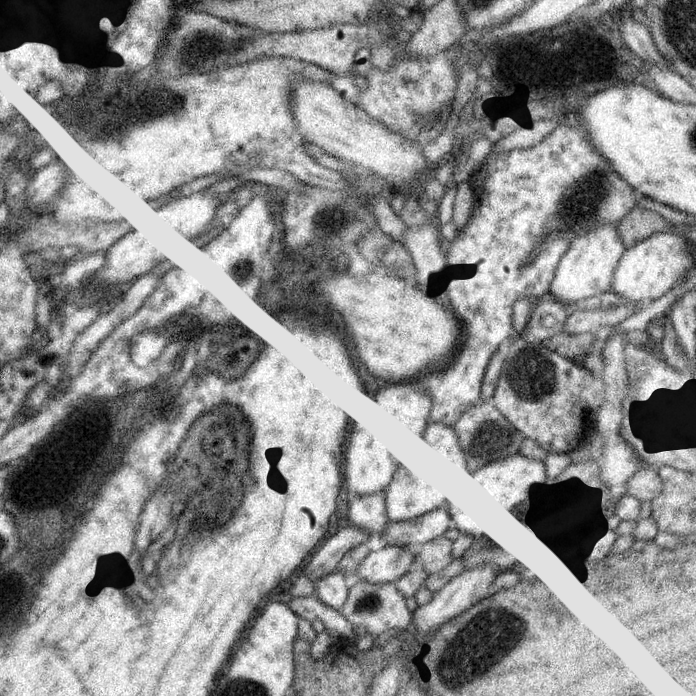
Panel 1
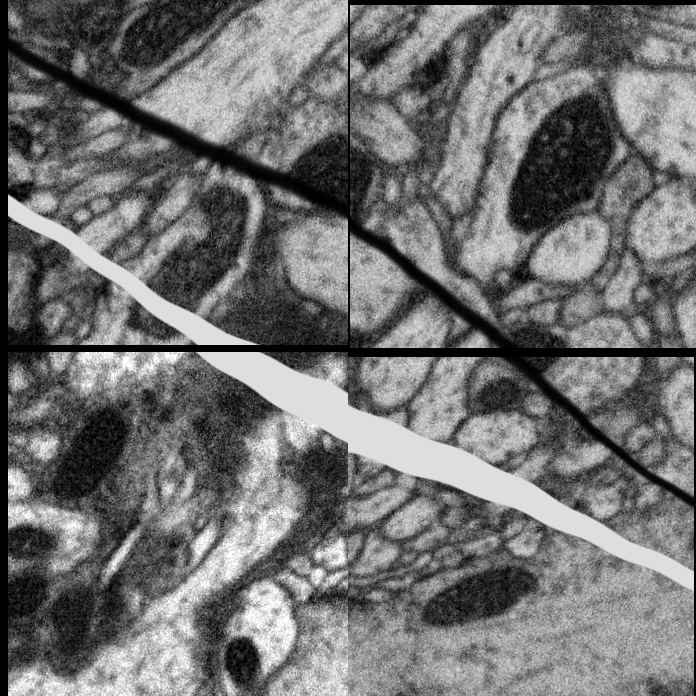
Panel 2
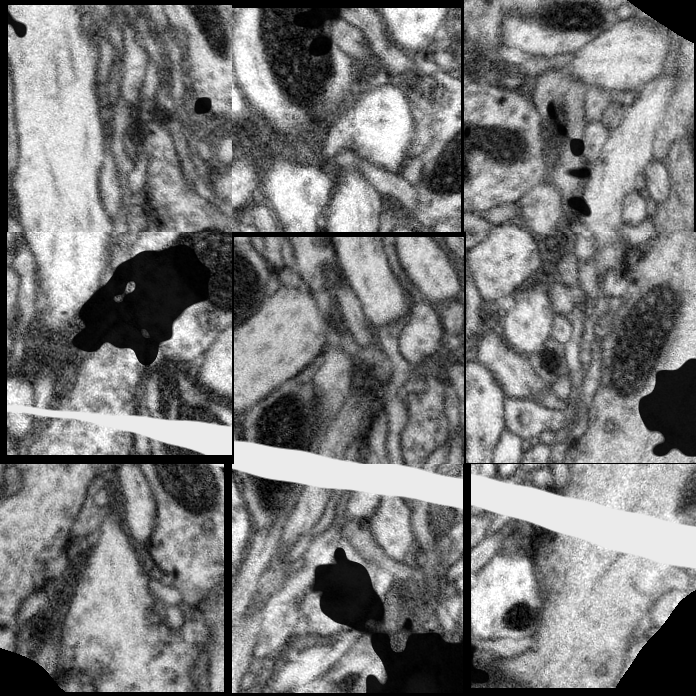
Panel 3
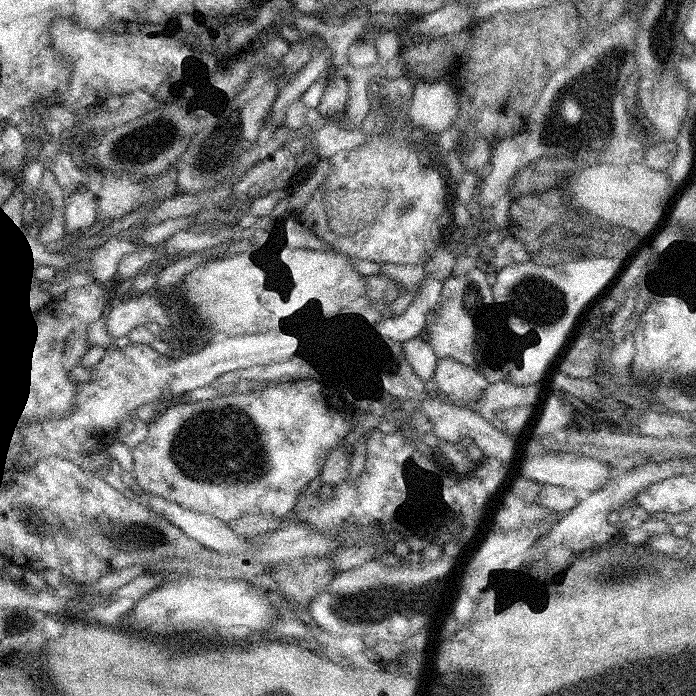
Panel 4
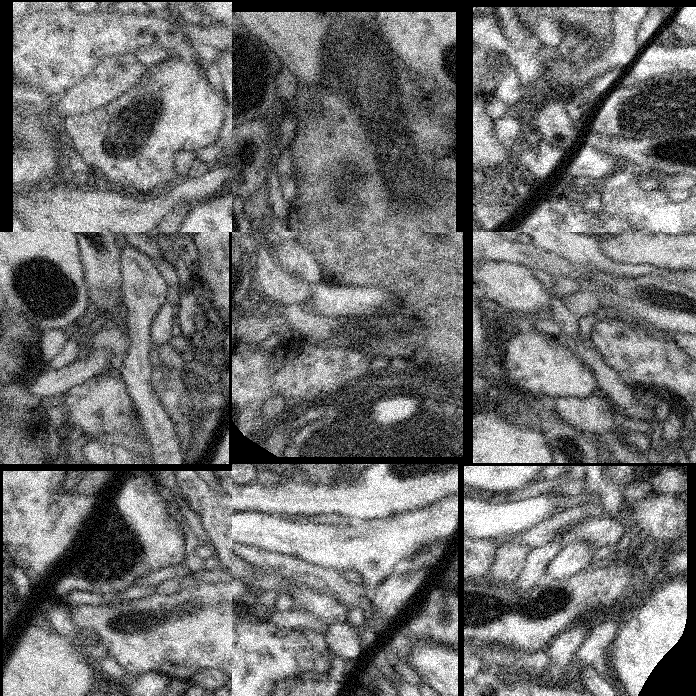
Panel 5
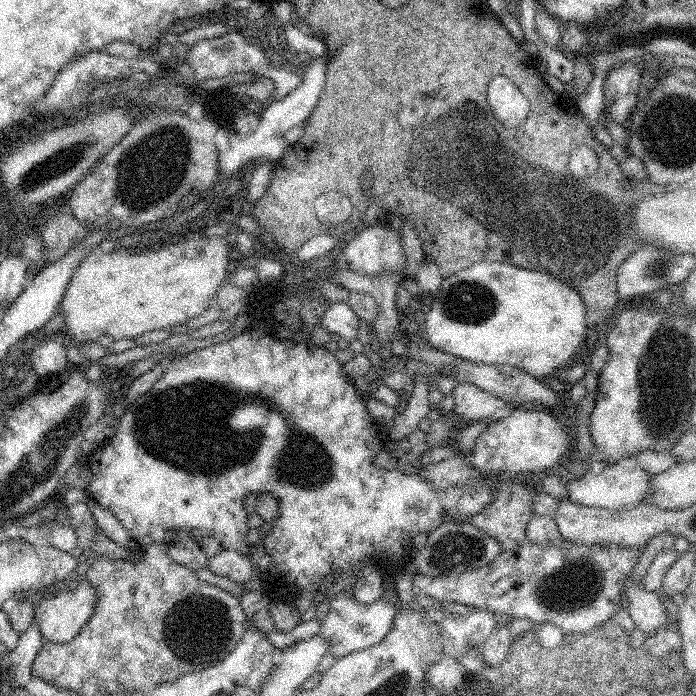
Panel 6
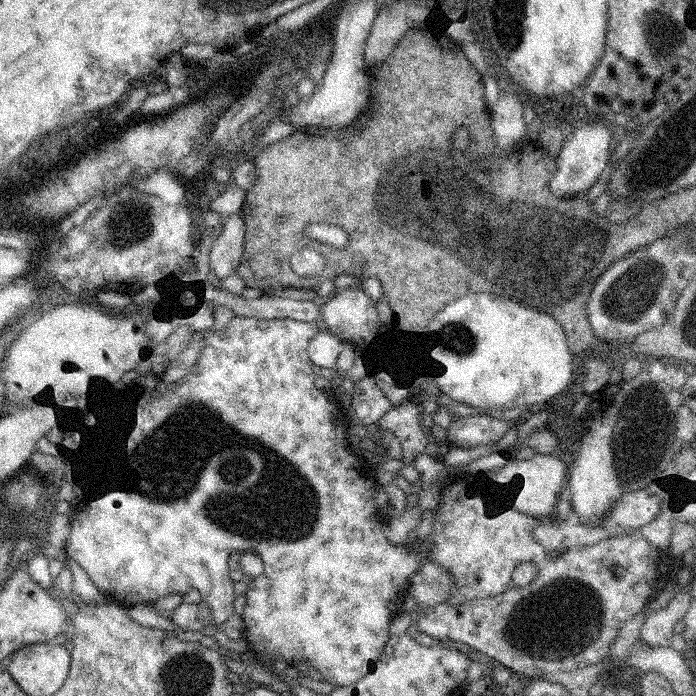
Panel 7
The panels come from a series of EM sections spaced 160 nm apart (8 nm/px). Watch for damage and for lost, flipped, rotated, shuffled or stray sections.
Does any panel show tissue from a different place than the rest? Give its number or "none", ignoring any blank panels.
none

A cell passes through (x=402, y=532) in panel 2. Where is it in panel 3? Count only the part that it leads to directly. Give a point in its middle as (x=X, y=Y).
(x=525, y=329)

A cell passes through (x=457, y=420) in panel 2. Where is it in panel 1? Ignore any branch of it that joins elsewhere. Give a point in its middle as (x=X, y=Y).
(x=418, y=486)

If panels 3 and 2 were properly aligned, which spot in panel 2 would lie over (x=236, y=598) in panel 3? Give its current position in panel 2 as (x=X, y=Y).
(x=96, y=403)

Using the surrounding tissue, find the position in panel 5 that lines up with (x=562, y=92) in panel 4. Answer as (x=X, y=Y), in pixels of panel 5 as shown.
(x=341, y=198)

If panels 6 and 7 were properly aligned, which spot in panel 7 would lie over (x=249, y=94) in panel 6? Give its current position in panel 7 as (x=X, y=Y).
(x=212, y=140)

